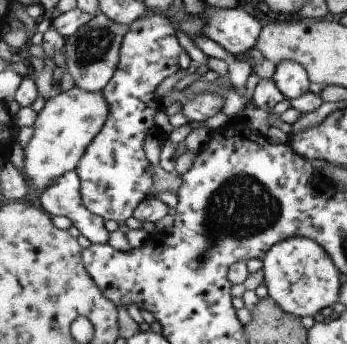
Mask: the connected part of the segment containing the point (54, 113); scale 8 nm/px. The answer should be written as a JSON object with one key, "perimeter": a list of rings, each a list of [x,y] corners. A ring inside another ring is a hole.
{"perimeter":[[[74,86],[72,89],[67,90],[66,92],[59,93],[54,97],[51,97],[44,109],[39,113],[39,120],[37,120],[37,124],[35,124],[34,128],[34,137],[30,140],[28,147],[26,148],[26,159],[25,159],[25,176],[27,176],[27,184],[29,184],[29,190],[31,192],[39,192],[43,193],[40,199],[44,194],[49,193],[49,190],[61,176],[66,176],[70,171],[77,171],[79,169],[79,164],[82,163],[83,158],[86,156],[86,152],[88,148],[95,142],[95,139],[98,138],[98,134],[101,134],[103,128],[107,124],[107,120],[109,120],[109,116],[111,116],[111,106],[109,106],[109,100],[107,100],[107,96],[105,96],[105,92],[101,90],[101,92],[87,92],[87,90],[83,90],[83,88],[79,88],[79,86]]]}

